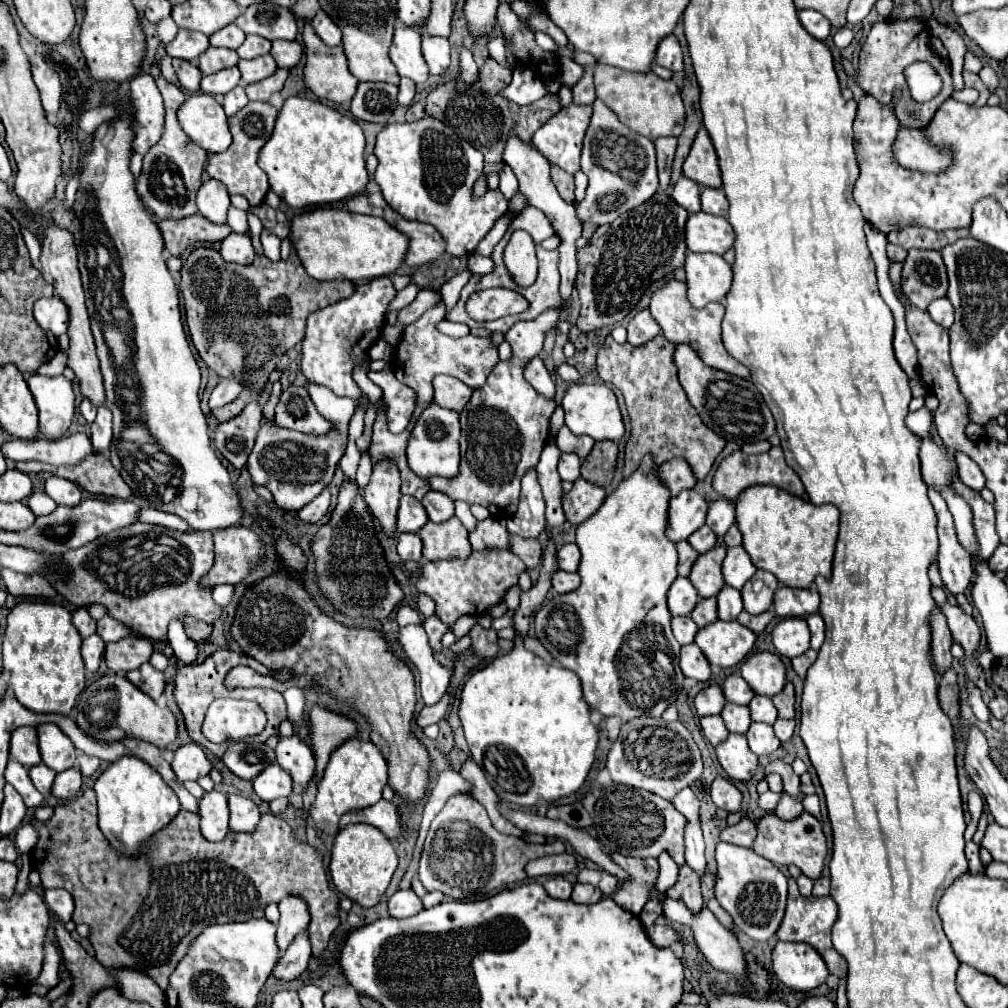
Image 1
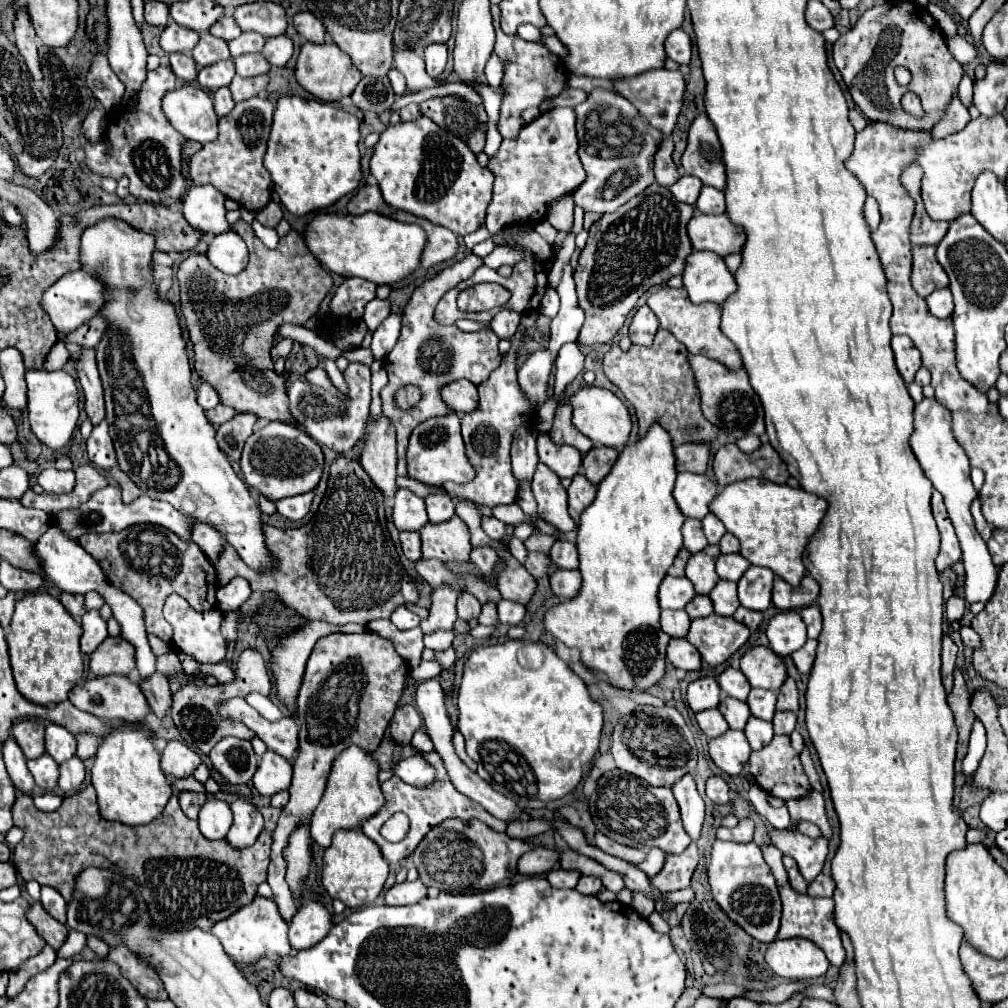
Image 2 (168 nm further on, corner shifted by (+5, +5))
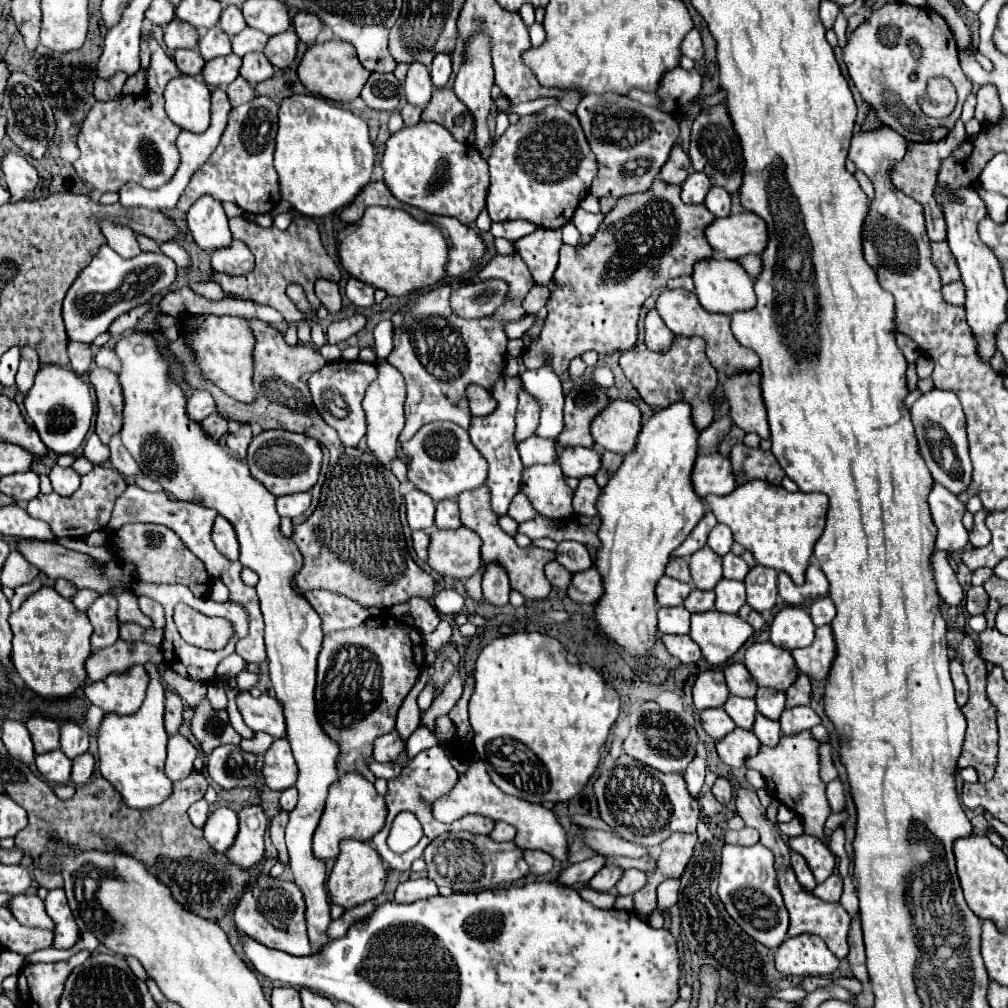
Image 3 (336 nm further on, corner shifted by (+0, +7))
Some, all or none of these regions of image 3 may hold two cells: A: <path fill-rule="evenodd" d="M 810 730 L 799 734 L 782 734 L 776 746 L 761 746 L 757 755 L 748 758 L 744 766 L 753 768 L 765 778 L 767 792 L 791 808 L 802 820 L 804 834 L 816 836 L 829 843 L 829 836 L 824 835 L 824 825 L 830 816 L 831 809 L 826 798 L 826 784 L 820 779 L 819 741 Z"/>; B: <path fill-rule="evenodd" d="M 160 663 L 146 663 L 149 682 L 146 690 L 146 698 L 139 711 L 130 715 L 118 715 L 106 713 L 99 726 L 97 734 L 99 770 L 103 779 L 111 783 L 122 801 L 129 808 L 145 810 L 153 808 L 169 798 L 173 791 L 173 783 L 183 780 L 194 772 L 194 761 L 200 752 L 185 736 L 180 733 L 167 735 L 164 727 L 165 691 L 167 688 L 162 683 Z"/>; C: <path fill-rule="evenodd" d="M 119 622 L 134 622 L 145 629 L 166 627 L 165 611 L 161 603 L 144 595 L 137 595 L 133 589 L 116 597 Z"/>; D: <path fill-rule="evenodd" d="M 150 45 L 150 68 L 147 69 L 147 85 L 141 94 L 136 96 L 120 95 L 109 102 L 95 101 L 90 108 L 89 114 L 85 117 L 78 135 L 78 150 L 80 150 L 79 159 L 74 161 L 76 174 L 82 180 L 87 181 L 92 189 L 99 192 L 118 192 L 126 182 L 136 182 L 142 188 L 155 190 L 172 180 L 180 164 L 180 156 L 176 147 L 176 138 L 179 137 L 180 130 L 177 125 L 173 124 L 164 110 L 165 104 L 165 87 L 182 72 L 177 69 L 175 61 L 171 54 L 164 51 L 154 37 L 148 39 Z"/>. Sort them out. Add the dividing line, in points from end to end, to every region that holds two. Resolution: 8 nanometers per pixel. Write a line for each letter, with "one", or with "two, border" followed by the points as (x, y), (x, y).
A: one
B: two, border (169, 736), (166, 743), (163, 771), (173, 782)
C: two, border (138, 595), (137, 605), (151, 620), (154, 627)
D: one

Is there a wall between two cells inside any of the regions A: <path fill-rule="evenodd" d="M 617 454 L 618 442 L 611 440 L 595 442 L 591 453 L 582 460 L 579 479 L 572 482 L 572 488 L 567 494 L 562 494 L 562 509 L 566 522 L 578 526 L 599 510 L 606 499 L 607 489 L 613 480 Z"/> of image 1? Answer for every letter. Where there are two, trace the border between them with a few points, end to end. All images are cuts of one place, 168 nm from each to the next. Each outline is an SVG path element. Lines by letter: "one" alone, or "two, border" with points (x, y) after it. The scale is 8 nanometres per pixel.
A: two, border (579, 476), (593, 483), (606, 489)

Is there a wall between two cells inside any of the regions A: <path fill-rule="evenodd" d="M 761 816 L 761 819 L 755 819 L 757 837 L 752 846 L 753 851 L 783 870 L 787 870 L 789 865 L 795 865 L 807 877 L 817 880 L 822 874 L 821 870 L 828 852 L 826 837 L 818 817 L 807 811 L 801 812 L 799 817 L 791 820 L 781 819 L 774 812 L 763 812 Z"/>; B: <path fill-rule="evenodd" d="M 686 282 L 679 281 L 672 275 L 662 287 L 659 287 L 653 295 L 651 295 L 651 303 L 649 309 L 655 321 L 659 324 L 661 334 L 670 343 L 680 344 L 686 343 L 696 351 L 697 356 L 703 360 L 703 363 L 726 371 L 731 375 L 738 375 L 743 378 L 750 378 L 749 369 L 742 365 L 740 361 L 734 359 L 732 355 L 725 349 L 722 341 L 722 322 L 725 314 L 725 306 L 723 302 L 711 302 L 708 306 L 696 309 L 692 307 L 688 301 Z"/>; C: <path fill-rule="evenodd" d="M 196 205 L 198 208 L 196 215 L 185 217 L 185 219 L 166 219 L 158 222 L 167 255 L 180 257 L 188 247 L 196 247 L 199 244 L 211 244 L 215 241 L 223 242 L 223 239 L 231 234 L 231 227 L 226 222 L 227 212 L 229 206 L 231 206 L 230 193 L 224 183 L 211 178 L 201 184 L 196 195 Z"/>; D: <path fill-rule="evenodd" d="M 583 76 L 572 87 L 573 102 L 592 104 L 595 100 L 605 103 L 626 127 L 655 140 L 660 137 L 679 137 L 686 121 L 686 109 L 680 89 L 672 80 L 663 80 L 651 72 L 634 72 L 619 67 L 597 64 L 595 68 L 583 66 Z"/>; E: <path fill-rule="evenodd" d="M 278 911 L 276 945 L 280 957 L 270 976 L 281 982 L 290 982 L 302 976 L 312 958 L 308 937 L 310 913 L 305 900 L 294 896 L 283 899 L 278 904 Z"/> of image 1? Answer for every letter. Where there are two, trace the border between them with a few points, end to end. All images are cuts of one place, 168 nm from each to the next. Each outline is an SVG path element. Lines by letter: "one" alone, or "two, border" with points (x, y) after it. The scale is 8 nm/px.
A: one
B: one
C: two, border (198, 212), (212, 222), (226, 222)
D: two, border (594, 68), (593, 85), (596, 99)
E: two, border (307, 930), (303, 930), (280, 954)

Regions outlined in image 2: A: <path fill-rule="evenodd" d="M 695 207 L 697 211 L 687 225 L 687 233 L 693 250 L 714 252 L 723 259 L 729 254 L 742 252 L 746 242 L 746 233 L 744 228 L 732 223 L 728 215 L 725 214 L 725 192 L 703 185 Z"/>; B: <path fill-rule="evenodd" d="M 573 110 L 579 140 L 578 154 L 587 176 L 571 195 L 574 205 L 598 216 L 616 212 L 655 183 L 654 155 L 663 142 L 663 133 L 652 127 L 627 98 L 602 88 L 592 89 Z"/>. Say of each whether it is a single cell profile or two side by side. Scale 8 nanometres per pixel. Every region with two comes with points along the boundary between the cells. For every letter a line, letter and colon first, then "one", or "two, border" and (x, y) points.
A: two, border (697, 211), (706, 214), (724, 213)
B: one

